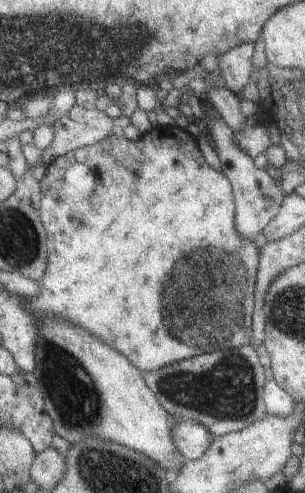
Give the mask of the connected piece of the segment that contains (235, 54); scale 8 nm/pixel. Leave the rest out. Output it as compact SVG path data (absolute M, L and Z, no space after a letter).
M254 44L232 46L216 54L216 74L224 80L224 88L234 96L242 96L244 86L250 82Z

